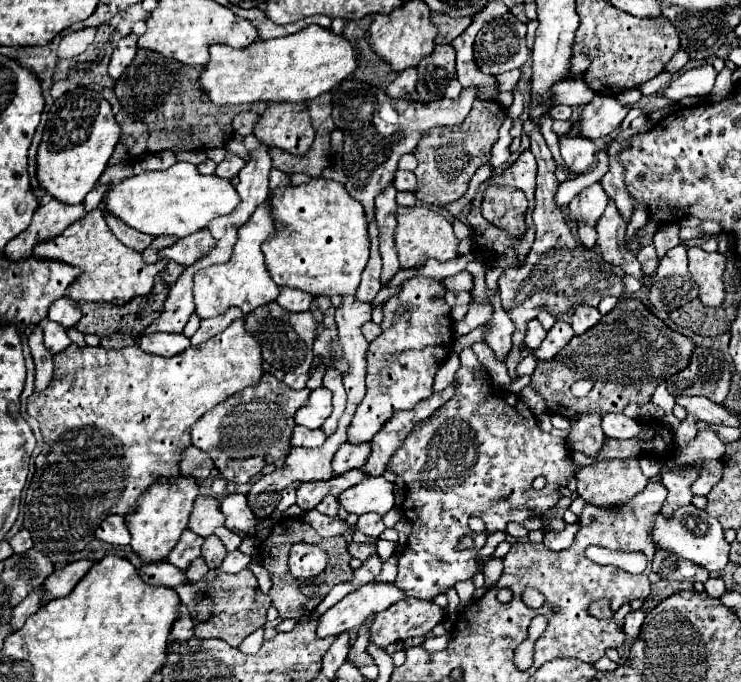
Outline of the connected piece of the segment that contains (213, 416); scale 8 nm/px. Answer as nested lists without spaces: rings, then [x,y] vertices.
[[[263,374],[261,384],[245,388],[243,392],[227,398],[199,418],[191,428],[193,444],[209,454],[221,476],[233,484],[247,484],[267,464],[285,458],[291,450],[289,436],[295,428],[295,412],[309,398],[309,390],[293,390],[273,374]]]

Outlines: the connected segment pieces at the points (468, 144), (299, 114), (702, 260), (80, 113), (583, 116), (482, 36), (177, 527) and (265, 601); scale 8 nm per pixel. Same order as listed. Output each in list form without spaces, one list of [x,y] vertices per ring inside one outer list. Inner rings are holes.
[[[475,100],[463,124],[453,126],[453,128],[449,126],[431,128],[429,132],[425,132],[413,152],[419,160],[419,166],[415,170],[417,200],[429,206],[447,206],[459,200],[467,192],[469,180],[475,174],[475,170],[481,164],[487,164],[491,160],[491,146],[499,138],[499,128],[503,124],[503,118],[505,118],[505,110],[497,102]]]
[[[269,104],[259,116],[253,134],[265,146],[277,146],[293,156],[305,156],[313,144],[315,130],[307,104]]]
[[[699,246],[689,248],[689,272],[699,286],[699,300],[709,308],[719,308],[725,300],[725,256],[711,256]]]
[[[83,86],[65,92],[49,110],[43,140],[37,148],[37,182],[55,200],[63,204],[81,204],[87,192],[93,190],[105,170],[117,140],[121,138],[119,124],[109,108],[109,102],[95,90]]]
[[[597,94],[589,104],[583,106],[581,114],[577,116],[579,132],[585,138],[597,140],[605,138],[619,128],[623,118],[627,116],[627,108],[617,102],[615,96]]]
[[[515,16],[511,18],[511,22],[493,20],[493,22],[485,24],[475,38],[475,62],[477,62],[479,70],[495,76],[495,74],[501,74],[507,70],[521,68],[529,60],[529,50],[525,46],[525,34],[527,34],[527,26],[521,20],[517,20]]]
[[[161,478],[157,484],[153,484],[143,496],[139,496],[137,506],[133,512],[125,516],[129,534],[131,534],[131,550],[143,560],[143,562],[159,562],[169,556],[169,552],[175,548],[177,540],[181,538],[183,530],[187,528],[191,510],[193,510],[193,500],[199,494],[199,486],[193,478]]]
[[[245,568],[237,574],[217,574],[205,588],[205,594],[213,600],[211,606],[211,618],[207,622],[199,622],[195,626],[195,634],[199,638],[209,638],[209,636],[219,636],[221,640],[225,640],[231,646],[239,646],[251,632],[255,632],[257,628],[261,628],[265,622],[257,620],[257,614],[263,610],[271,608],[271,600],[267,594],[263,594],[259,590],[257,578],[255,574]]]

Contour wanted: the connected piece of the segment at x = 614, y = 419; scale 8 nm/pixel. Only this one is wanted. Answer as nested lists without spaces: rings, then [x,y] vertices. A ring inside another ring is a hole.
[[[605,414],[601,420],[601,430],[607,438],[627,440],[637,436],[637,432],[641,432],[641,426],[635,418],[627,418],[625,414]]]

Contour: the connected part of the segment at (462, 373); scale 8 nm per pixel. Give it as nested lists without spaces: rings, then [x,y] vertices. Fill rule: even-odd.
[[[459,366],[455,372],[455,394],[447,400],[425,424],[417,426],[417,432],[405,440],[405,444],[397,450],[397,456],[389,462],[389,470],[403,478],[407,492],[403,502],[403,514],[411,522],[413,530],[407,540],[407,548],[399,558],[399,574],[395,586],[405,592],[407,598],[433,600],[437,594],[443,594],[459,580],[469,580],[477,574],[477,554],[485,546],[487,532],[475,534],[471,532],[467,520],[477,516],[485,522],[487,530],[505,530],[509,522],[523,522],[533,516],[543,516],[551,510],[559,498],[561,486],[567,486],[569,480],[577,474],[577,466],[571,460],[571,452],[567,448],[565,438],[557,438],[553,434],[543,432],[537,426],[535,414],[527,408],[527,404],[515,394],[501,394],[487,380],[489,370],[483,368],[485,378],[477,378],[475,370]],[[543,476],[547,480],[543,490],[533,488],[533,480]],[[463,536],[473,538],[473,548],[459,550],[459,540]]]

